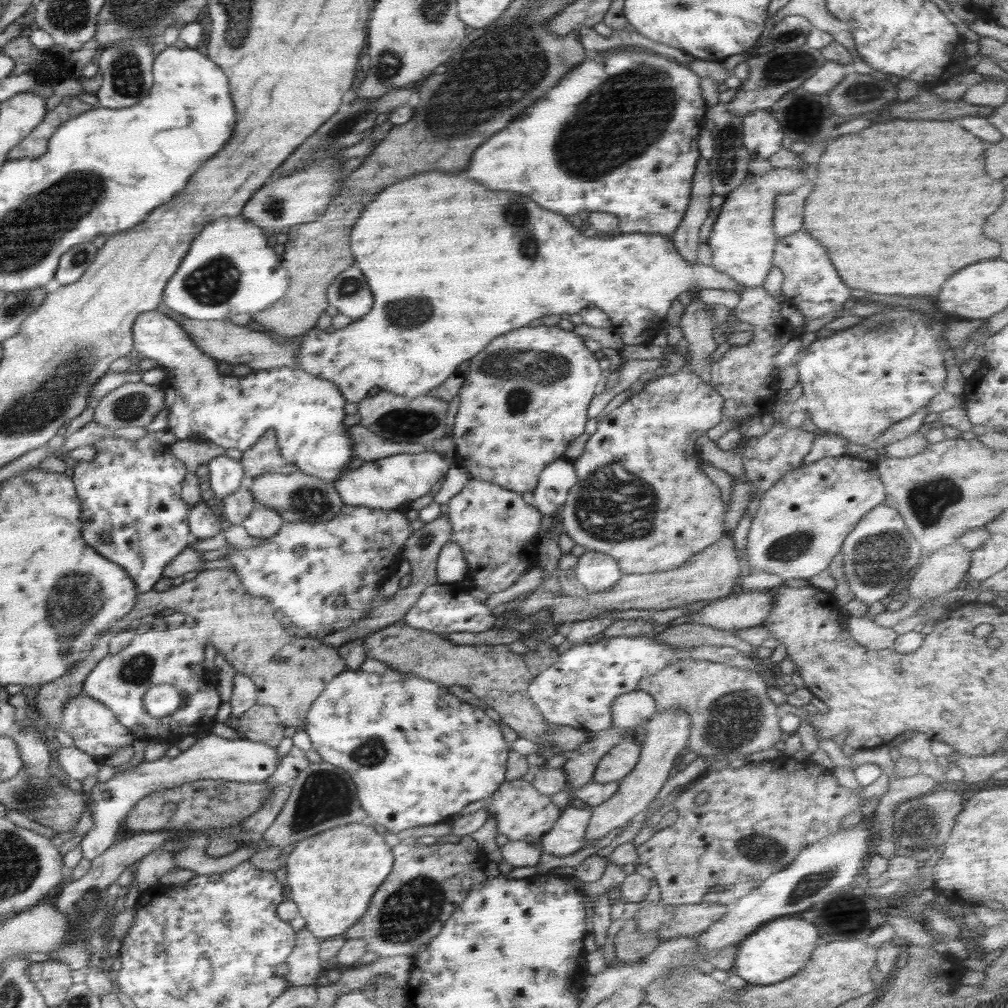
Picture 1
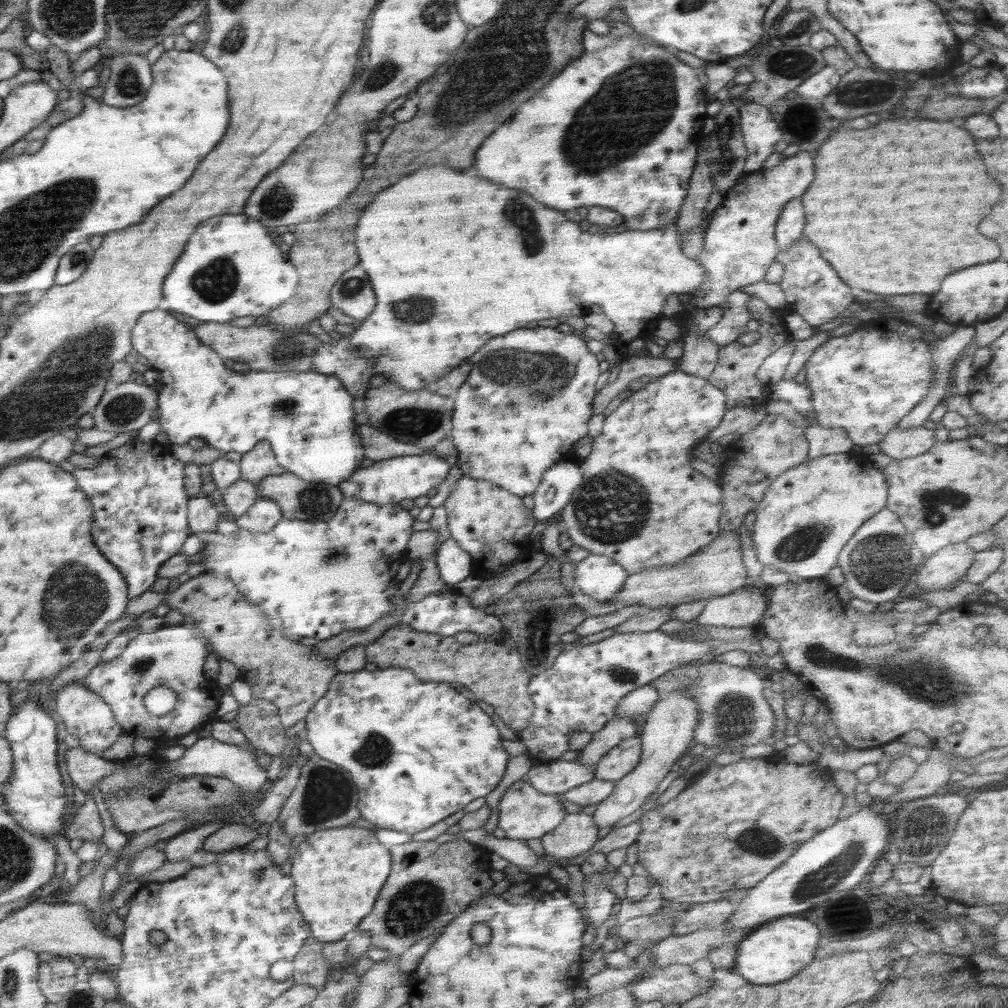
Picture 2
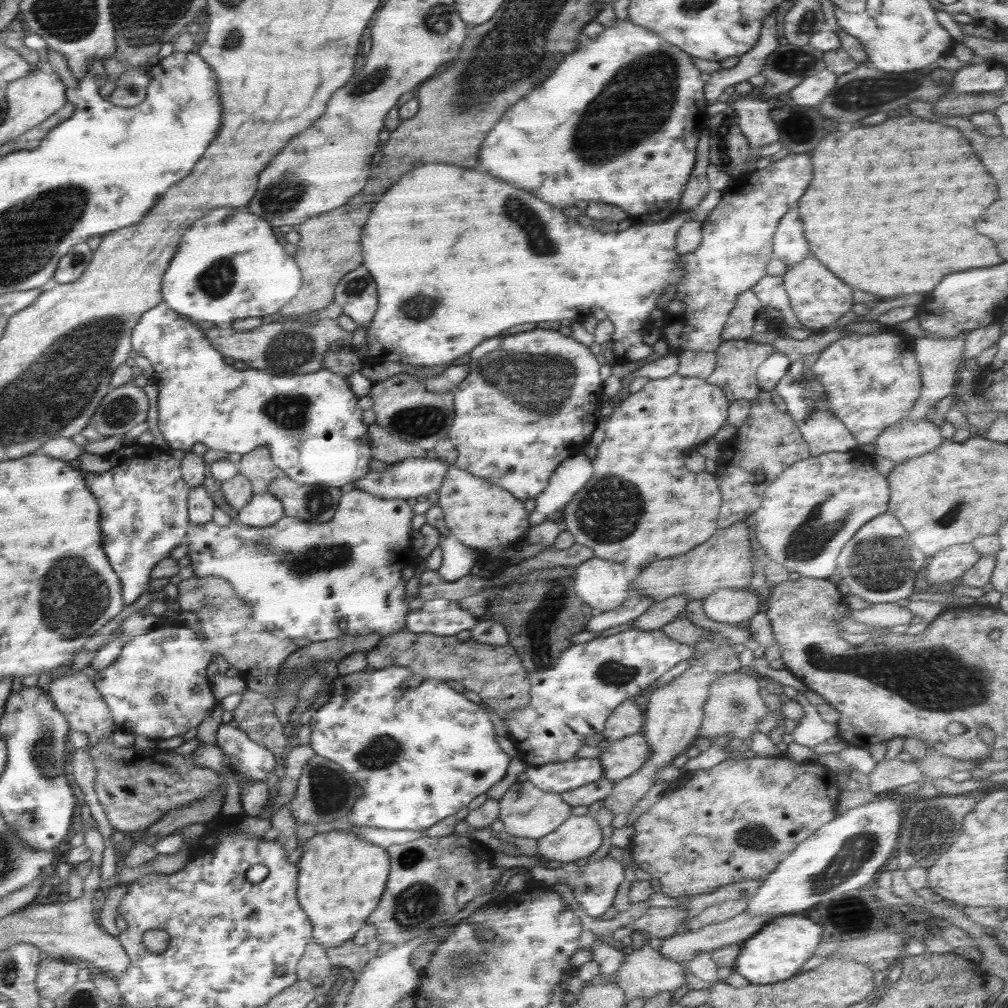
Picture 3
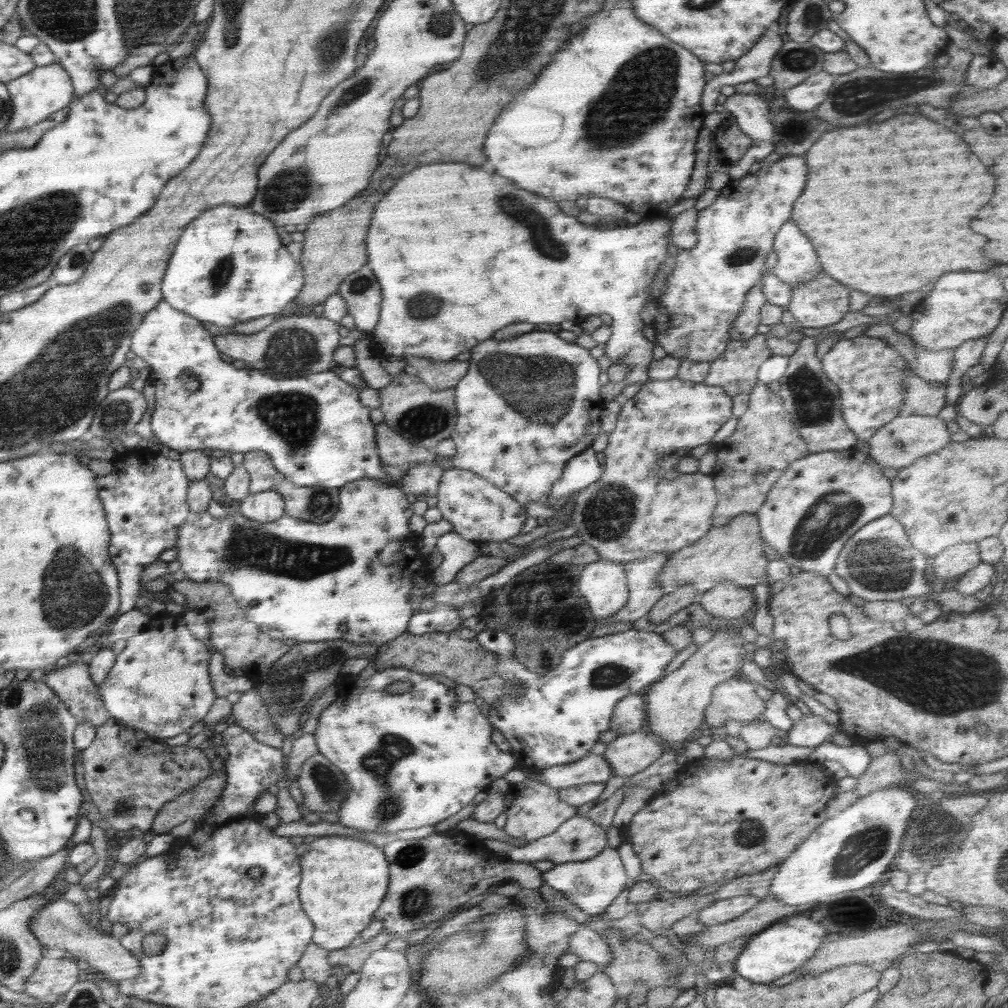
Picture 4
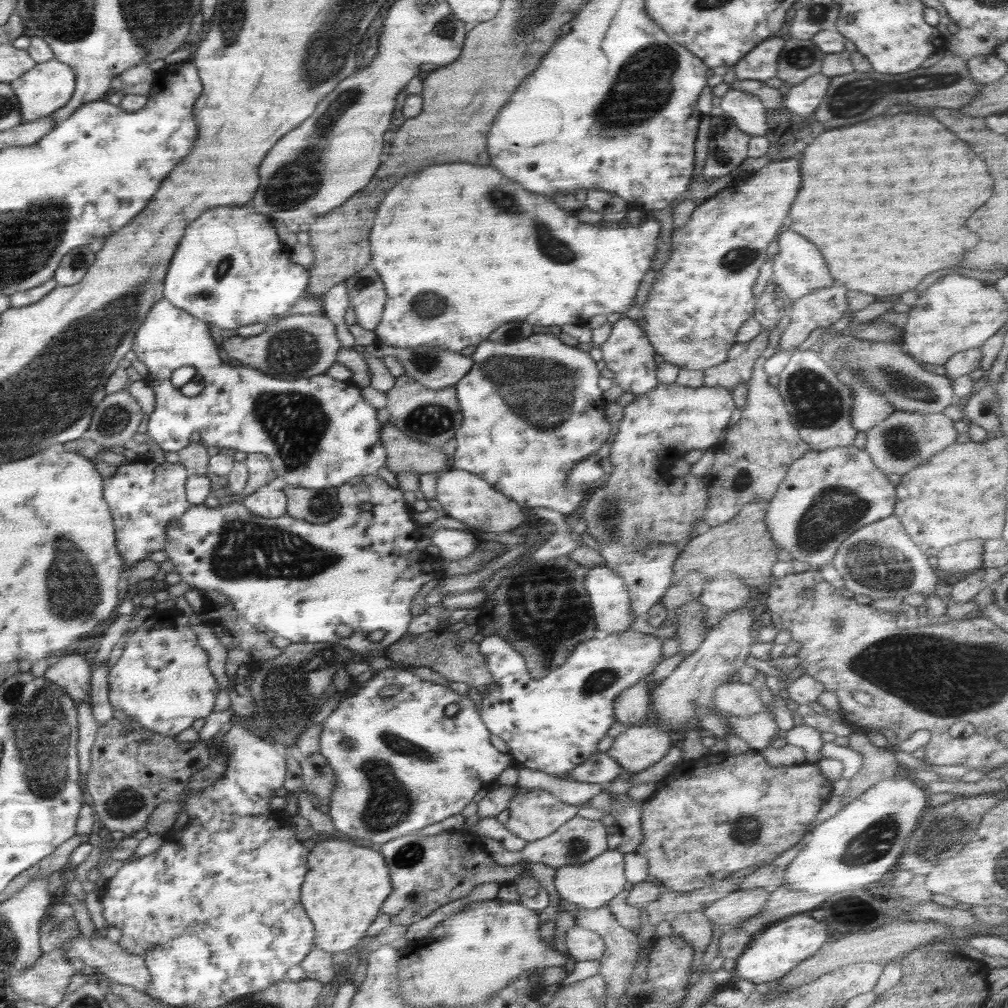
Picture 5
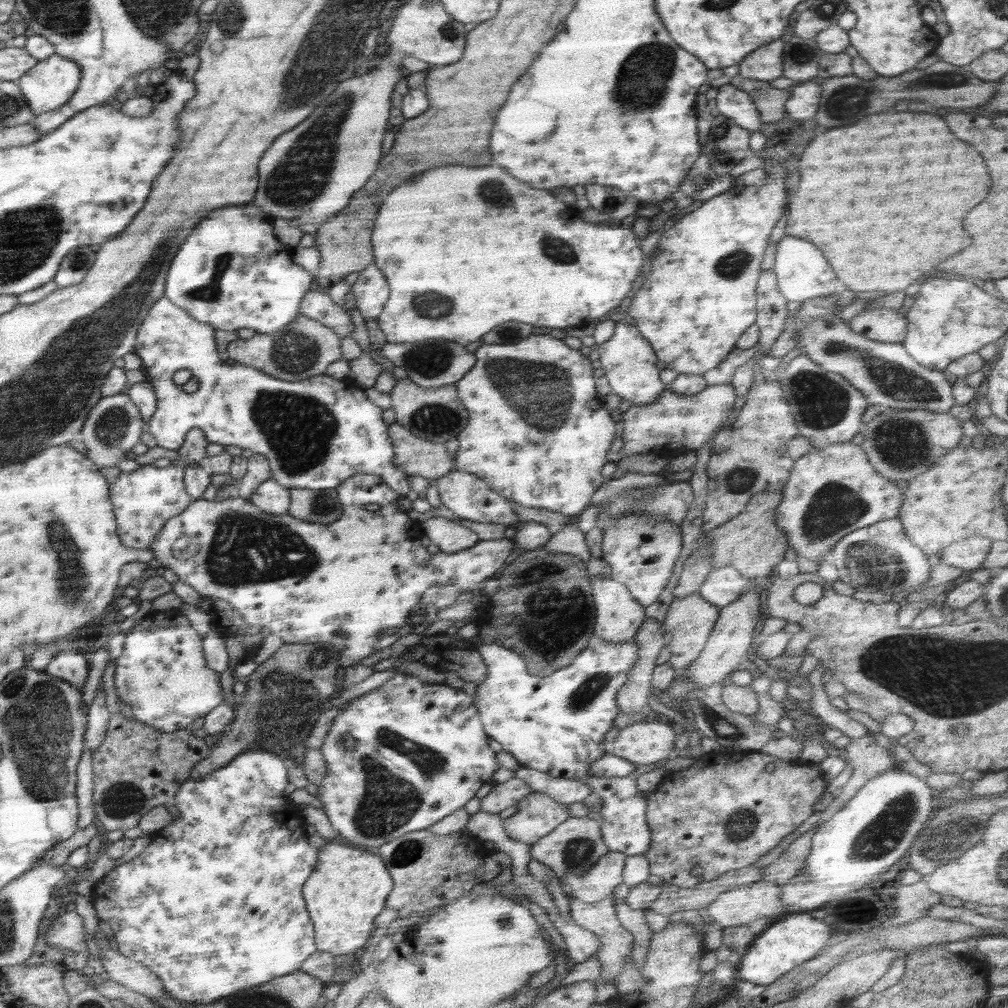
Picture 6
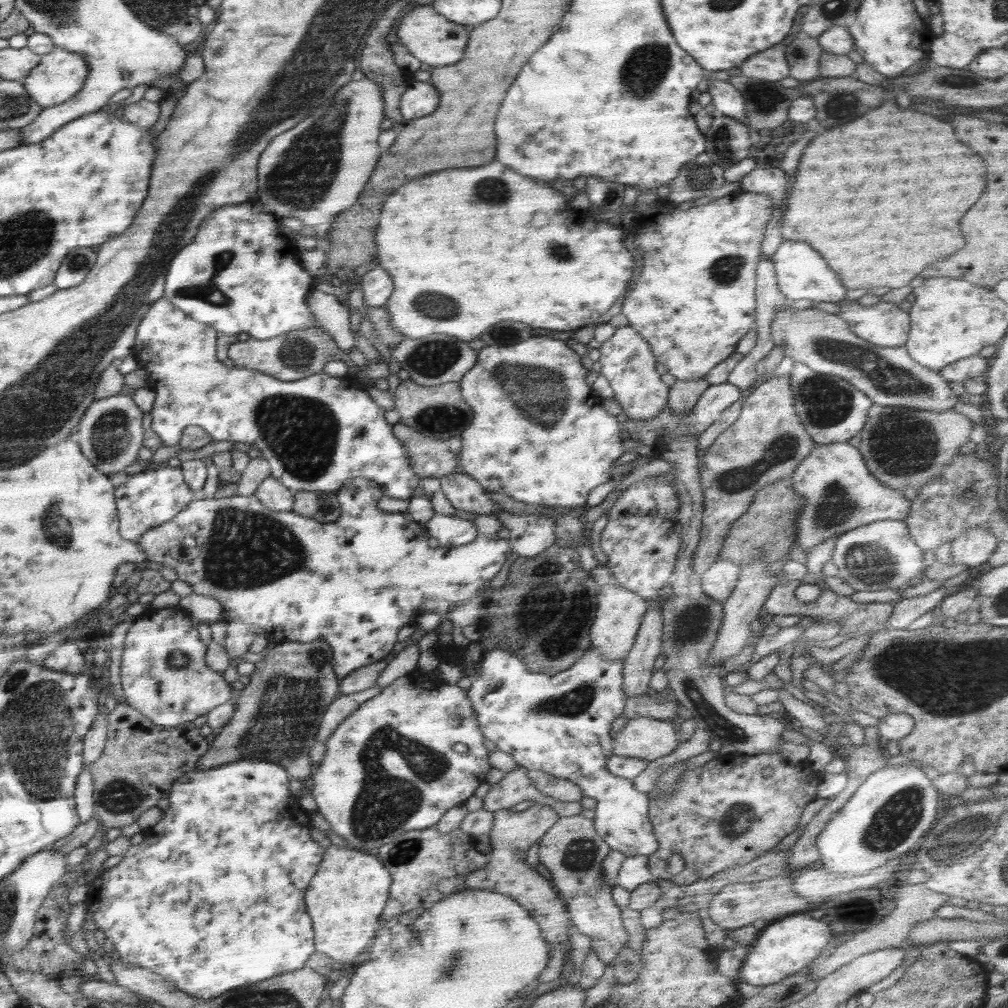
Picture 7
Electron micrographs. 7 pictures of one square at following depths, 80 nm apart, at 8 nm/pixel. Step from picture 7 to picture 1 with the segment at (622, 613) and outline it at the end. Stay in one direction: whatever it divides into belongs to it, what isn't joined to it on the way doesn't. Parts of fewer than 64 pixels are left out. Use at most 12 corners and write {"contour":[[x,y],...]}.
{"contour":[[579,556],[574,574],[589,593],[610,588],[622,575],[615,558]]}

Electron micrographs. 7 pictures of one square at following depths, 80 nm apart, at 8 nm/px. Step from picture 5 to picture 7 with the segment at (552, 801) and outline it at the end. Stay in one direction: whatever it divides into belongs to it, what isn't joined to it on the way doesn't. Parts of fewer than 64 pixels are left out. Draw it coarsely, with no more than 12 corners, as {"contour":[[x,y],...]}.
{"contour":[[550,806],[495,811],[489,863],[470,888],[511,896],[550,948],[538,980],[552,987],[570,948],[567,906],[525,859],[556,824]]}

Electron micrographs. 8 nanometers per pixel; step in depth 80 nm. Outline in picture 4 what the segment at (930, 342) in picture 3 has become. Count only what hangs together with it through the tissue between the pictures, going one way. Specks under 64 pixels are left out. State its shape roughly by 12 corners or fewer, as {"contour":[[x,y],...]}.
{"contour":[[914,348],[915,373],[948,384],[954,349]]}

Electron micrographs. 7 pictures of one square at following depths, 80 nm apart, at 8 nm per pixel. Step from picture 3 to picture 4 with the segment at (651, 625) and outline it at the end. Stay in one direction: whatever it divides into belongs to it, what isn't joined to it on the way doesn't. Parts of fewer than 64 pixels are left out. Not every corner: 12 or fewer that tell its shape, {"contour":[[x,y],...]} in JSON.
{"contour":[[687,584],[666,594],[647,612],[662,626],[672,614],[698,601],[695,586]]}

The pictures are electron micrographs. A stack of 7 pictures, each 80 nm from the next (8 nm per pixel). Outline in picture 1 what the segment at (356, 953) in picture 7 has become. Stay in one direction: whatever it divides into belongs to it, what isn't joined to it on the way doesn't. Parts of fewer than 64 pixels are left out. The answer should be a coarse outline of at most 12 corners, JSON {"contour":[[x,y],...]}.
{"contour":[[367,822],[296,843],[286,878],[318,939],[343,935],[392,870]]}

